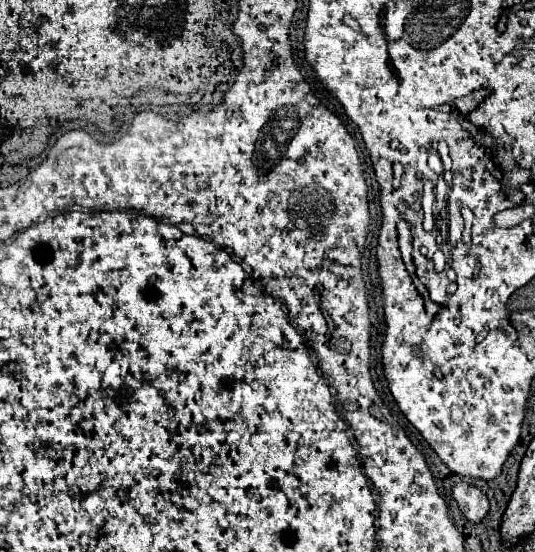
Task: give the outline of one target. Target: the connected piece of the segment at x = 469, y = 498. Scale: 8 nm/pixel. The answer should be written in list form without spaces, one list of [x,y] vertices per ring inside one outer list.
[[[457,483],[453,487],[453,499],[457,501],[461,513],[473,523],[483,521],[483,517],[489,511],[489,501],[487,501],[485,493],[469,483]]]

